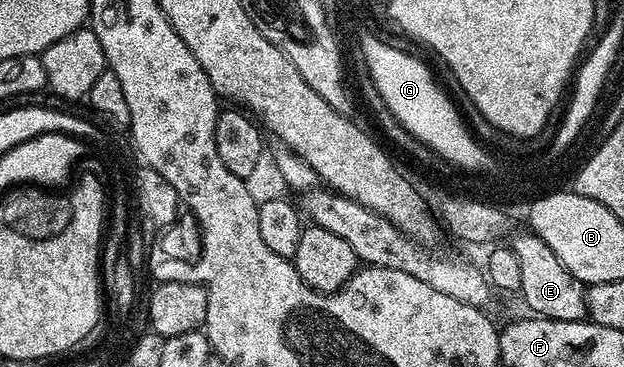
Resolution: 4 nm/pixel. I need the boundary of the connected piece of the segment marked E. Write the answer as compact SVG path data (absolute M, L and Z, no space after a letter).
M524 230L511 241L511 247L515 258L519 258L519 271L521 272L521 291L520 299L525 299L525 304L530 308L534 317L546 316L548 320L583 320L586 319L587 309L585 306L586 285L582 284L572 276L563 266L563 262L559 262L559 258L555 258L555 254L551 250L551 246L547 246L540 238L533 233L532 230Z

